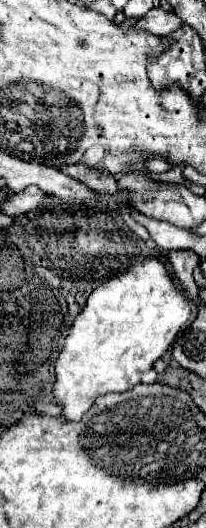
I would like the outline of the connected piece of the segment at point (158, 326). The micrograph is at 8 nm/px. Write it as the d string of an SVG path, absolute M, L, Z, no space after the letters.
M146 258L144 262L132 266L130 270L112 276L104 284L100 284L86 300L86 306L76 316L66 344L56 360L56 384L54 384L54 398L62 406L62 414L66 420L78 420L98 396L110 392L126 392L134 388L142 374L148 372L156 360L160 360L166 350L172 346L176 336L186 328L190 322L190 300L178 288L166 264L160 258Z

